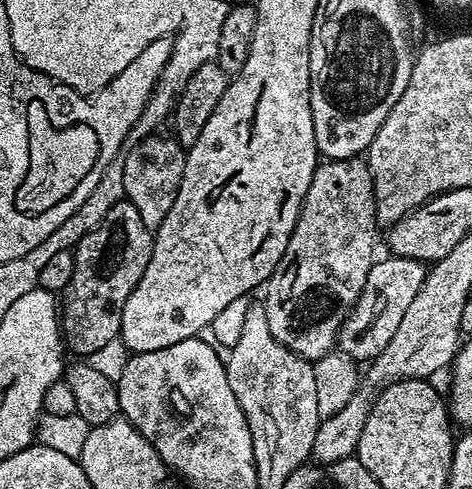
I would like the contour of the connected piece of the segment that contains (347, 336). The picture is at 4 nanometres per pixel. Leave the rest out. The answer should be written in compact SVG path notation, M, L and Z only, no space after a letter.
M386 258L372 263L365 277L365 289L339 330L338 350L356 361L373 360L379 356L381 349L385 349L385 345L389 345L393 333L397 333L401 325L401 317L405 317L413 297L417 297L427 277L428 268L416 259Z

